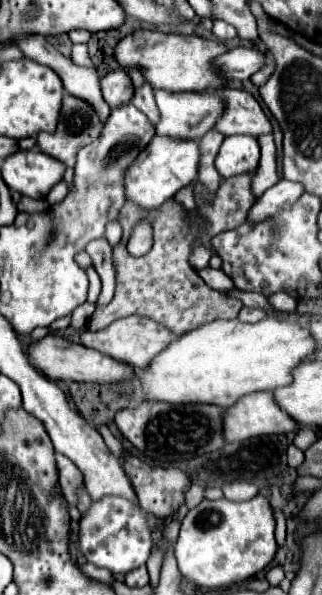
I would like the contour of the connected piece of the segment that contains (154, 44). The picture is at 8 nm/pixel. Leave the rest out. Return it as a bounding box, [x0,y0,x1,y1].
[114,30,226,92]

